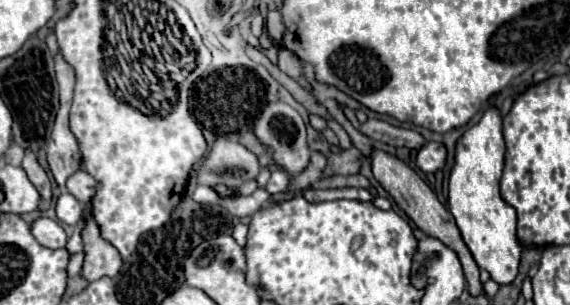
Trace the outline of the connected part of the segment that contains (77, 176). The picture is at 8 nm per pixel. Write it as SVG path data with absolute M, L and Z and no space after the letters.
M77 170L69 180L67 180L67 190L79 200L79 202L89 202L95 194L95 188L97 188L97 182L95 178L85 172L85 170Z

